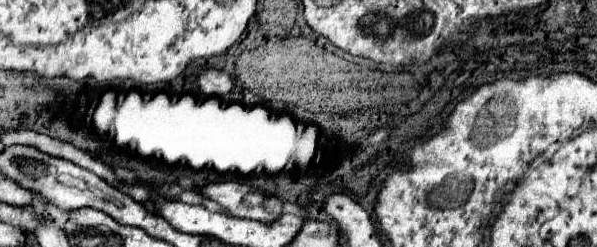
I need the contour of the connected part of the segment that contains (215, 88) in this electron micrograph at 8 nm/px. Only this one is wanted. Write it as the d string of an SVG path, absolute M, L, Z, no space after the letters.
M202 68L196 72L194 82L198 84L198 92L204 96L224 96L232 90L232 78L214 68Z

